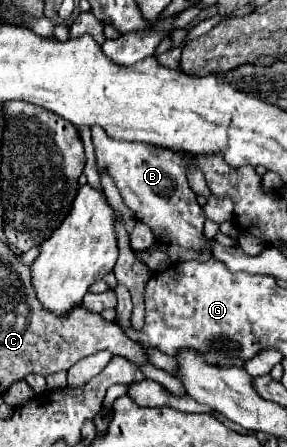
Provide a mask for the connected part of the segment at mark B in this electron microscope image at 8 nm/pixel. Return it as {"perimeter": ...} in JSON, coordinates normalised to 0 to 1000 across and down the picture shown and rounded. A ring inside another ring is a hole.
{"perimeter":[[[317,282],[317,304],[345,385],[394,398],[429,456],[470,479],[477,492],[526,510],[547,541],[617,546],[638,555],[700,555],[721,546],[707,532],[707,501],[721,488],[645,398],[652,376],[638,340],[568,336],[491,318],[415,318],[380,309],[352,282]]]}

